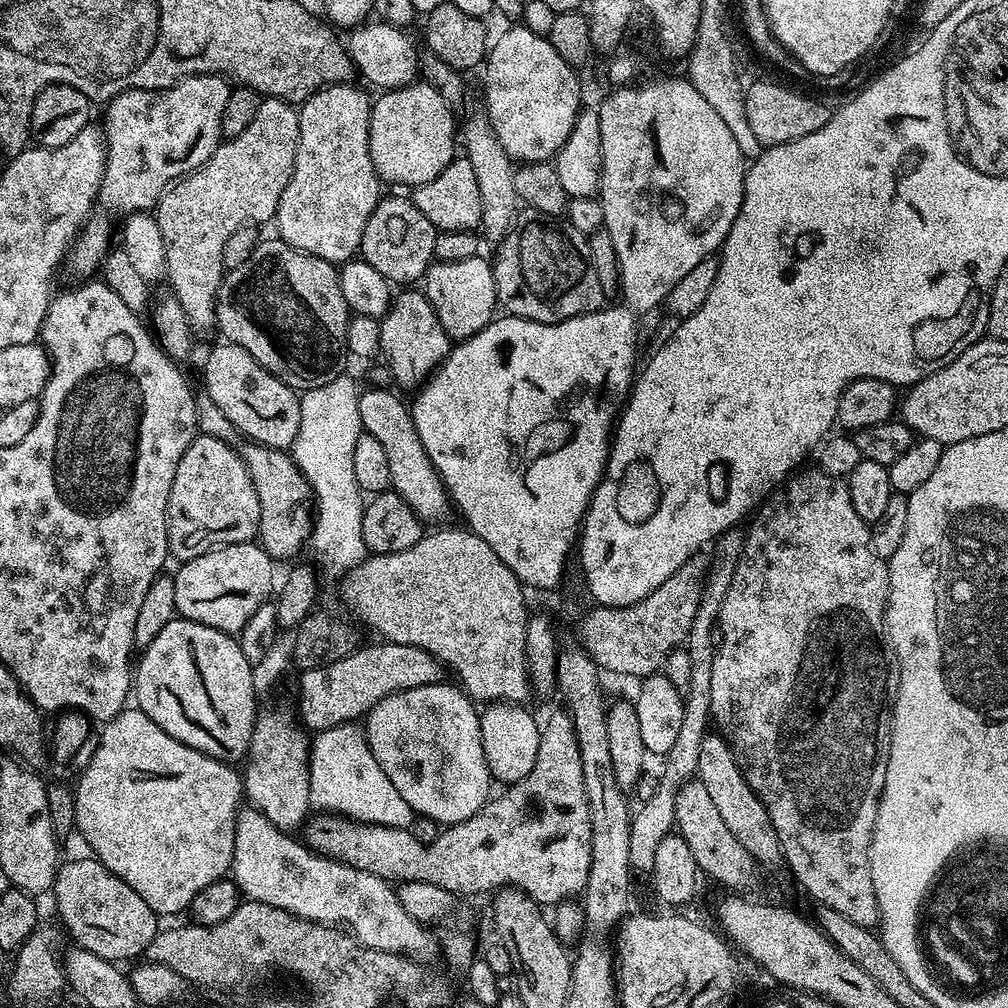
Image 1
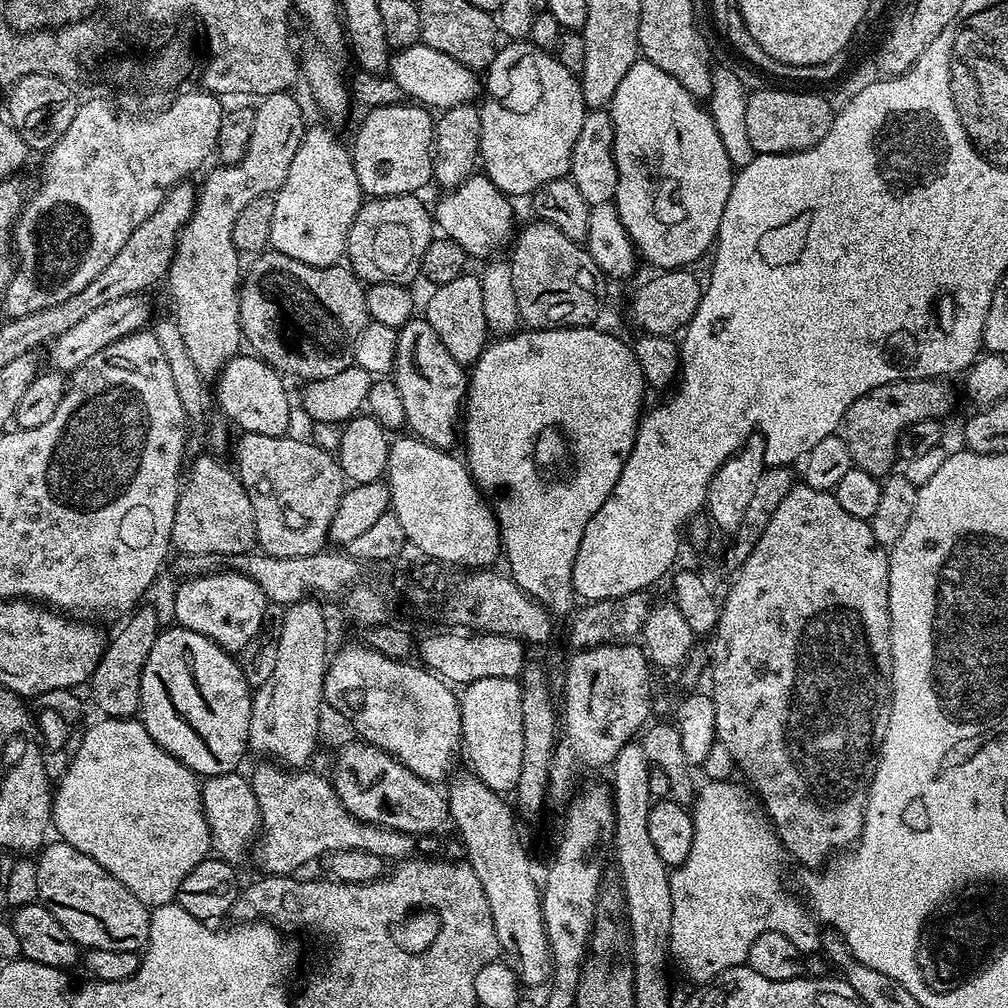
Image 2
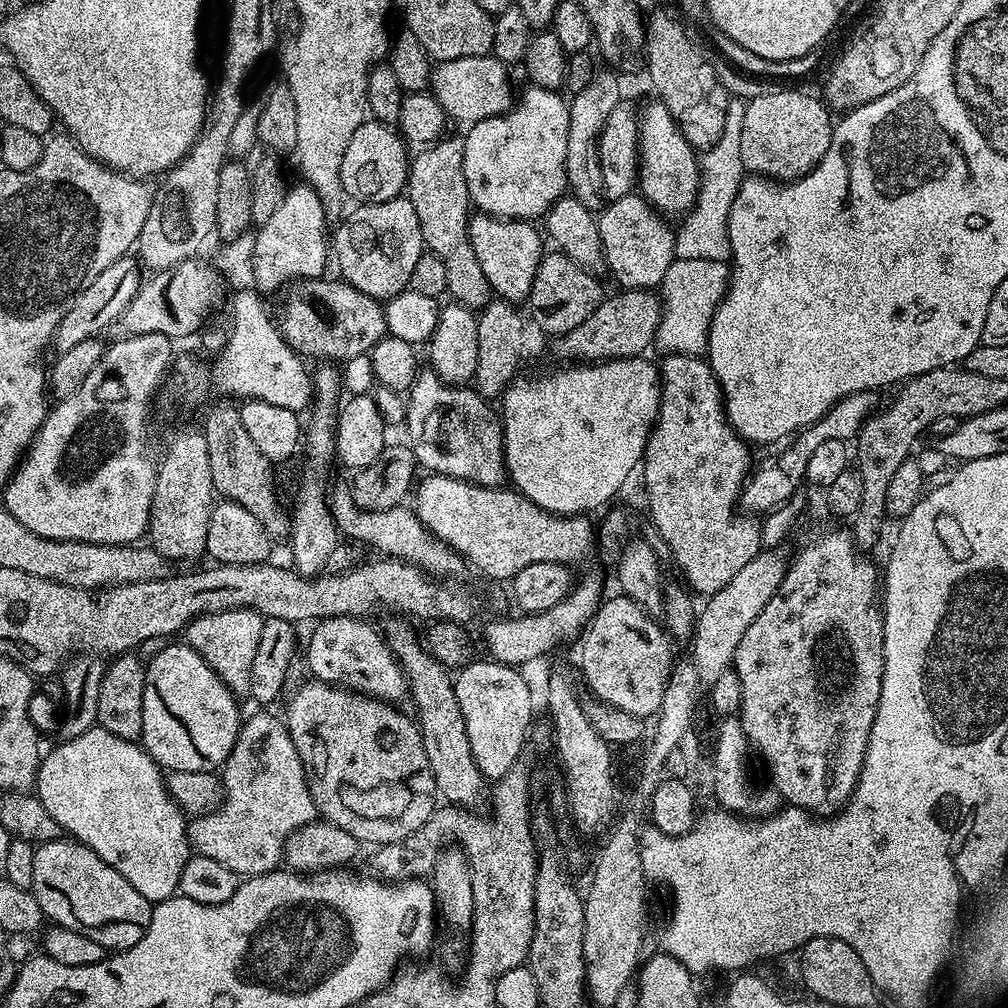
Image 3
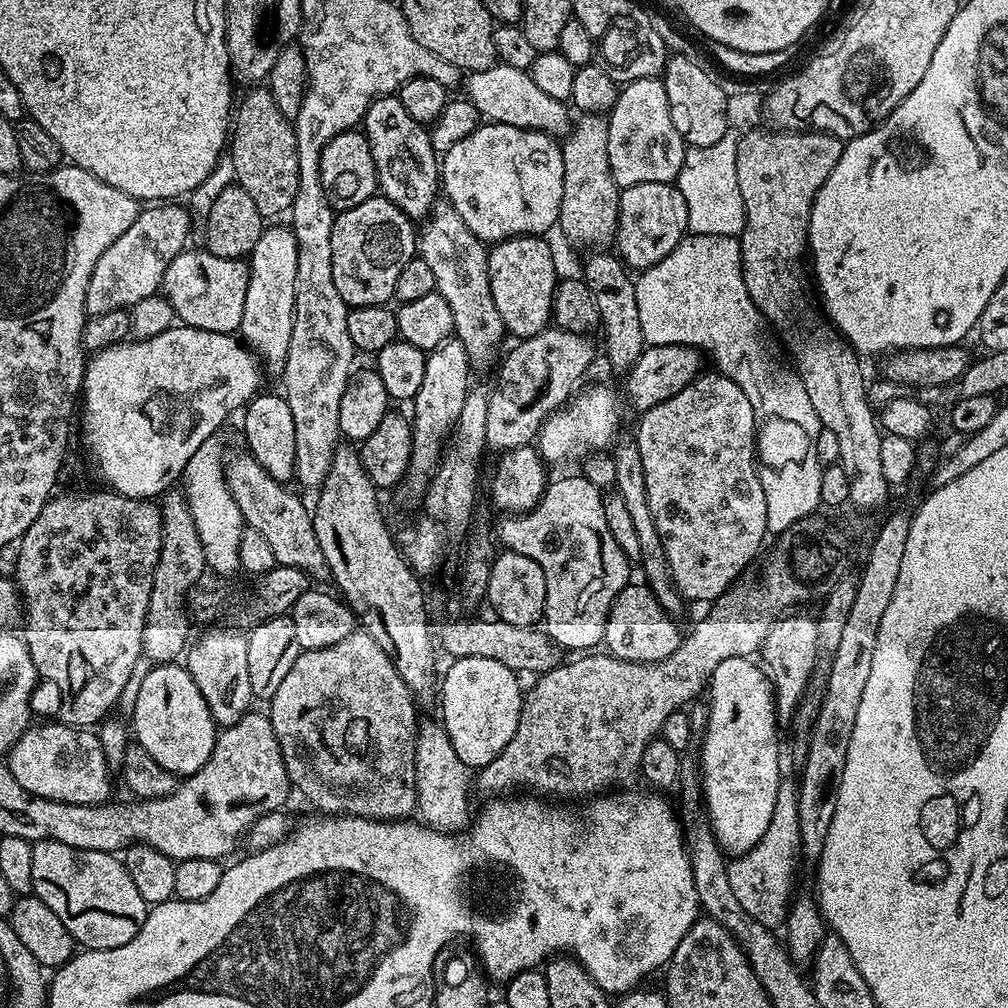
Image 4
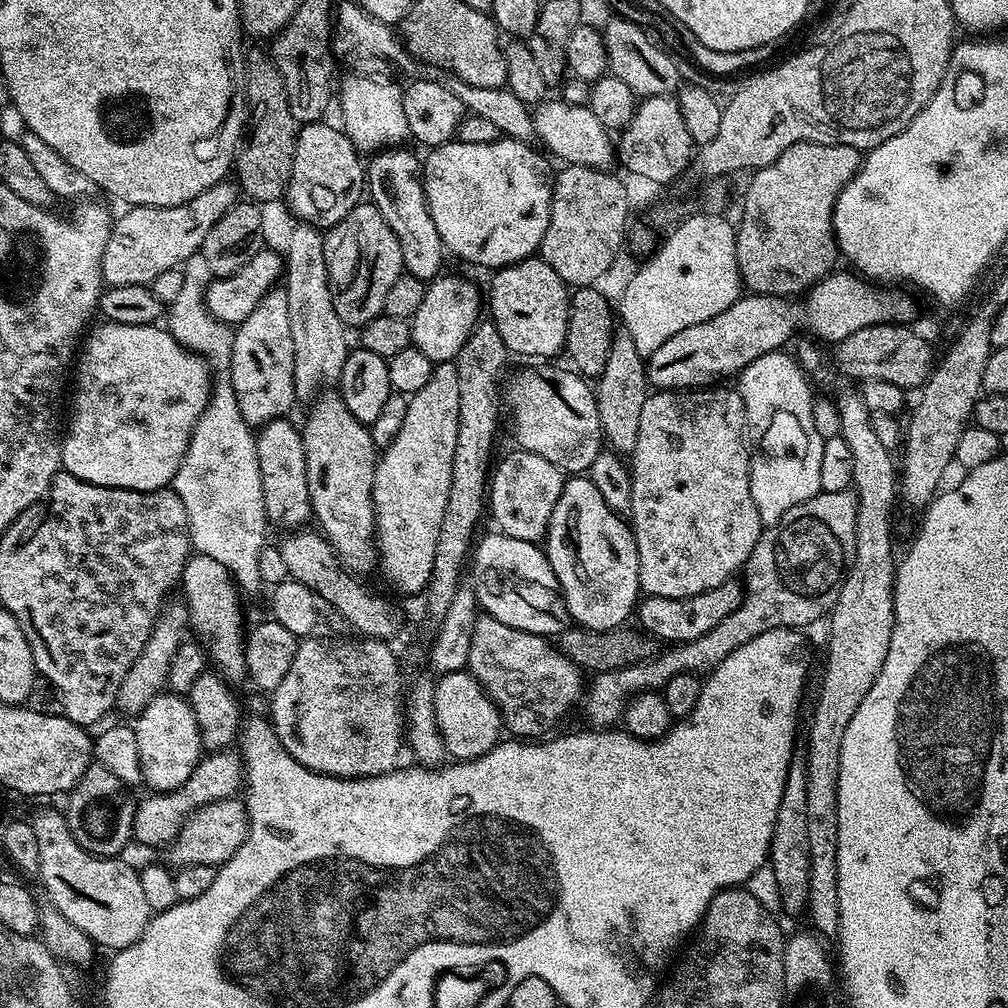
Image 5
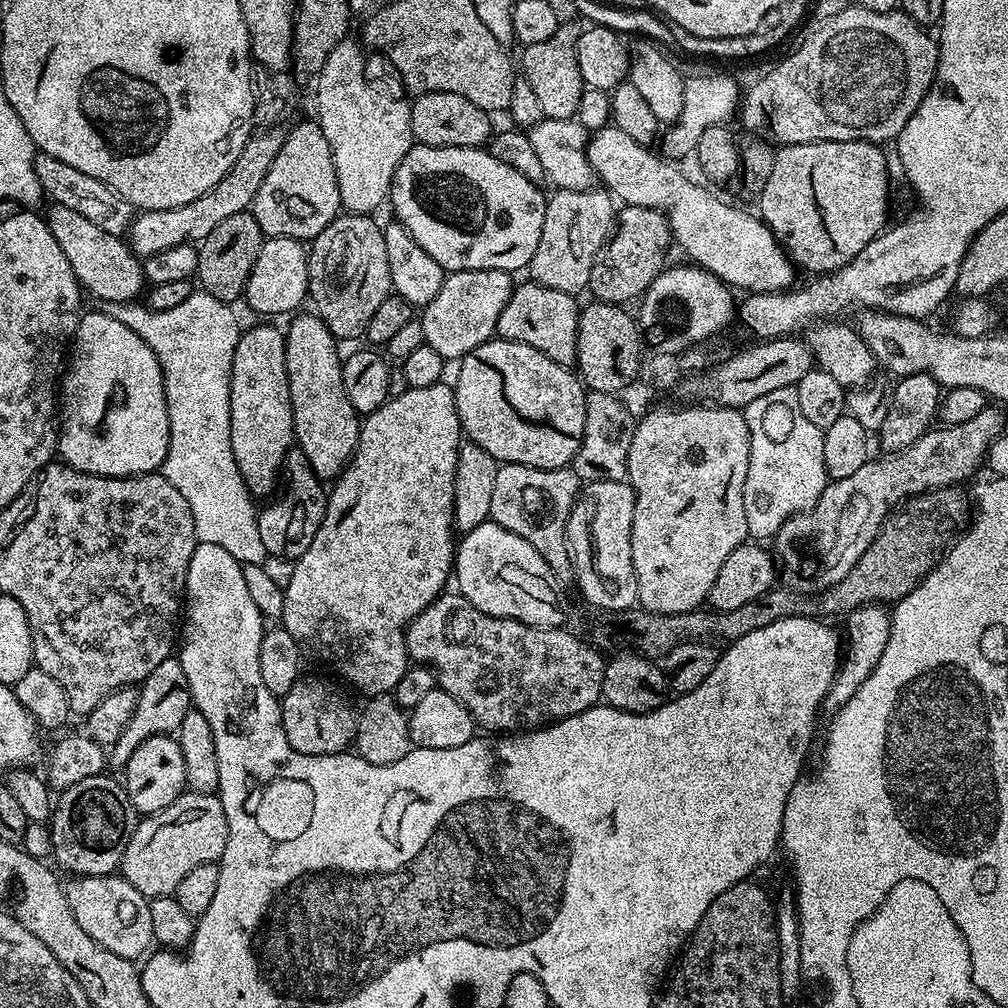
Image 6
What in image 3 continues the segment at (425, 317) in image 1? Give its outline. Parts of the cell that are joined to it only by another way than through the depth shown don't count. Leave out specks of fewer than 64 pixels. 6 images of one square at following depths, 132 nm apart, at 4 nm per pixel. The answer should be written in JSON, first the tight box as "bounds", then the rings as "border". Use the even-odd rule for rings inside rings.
{"bounds":[406,370,505,488],"border":[[[425,370],[417,375],[406,399],[406,443],[425,473],[453,476],[470,484],[479,484],[482,488],[498,488],[505,483],[502,424],[499,419],[492,420],[492,412],[488,409],[491,407],[479,392],[468,386],[444,384],[435,372]]]}

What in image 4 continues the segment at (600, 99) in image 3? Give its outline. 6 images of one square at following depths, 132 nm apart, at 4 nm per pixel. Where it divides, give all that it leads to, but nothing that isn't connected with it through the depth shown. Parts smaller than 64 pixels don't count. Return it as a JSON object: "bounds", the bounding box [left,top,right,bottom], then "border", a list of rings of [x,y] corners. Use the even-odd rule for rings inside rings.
{"bounds":[558,114,621,250],"border":[[[584,114],[579,119],[562,140],[564,181],[558,228],[570,243],[587,250],[600,250],[616,239],[621,189],[610,174],[610,158],[606,154],[607,119],[600,114]]]}

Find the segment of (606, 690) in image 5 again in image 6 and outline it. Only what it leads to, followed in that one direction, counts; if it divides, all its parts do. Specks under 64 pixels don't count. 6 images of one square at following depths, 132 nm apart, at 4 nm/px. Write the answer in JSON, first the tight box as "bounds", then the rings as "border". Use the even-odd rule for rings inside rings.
{"bounds":[774,406,1006,594],"border":[[[989,406],[982,410],[970,422],[958,422],[958,426],[944,426],[937,430],[929,430],[924,433],[918,442],[914,442],[908,448],[893,451],[885,460],[870,458],[866,466],[861,466],[857,472],[850,474],[850,478],[838,478],[829,480],[828,485],[822,490],[818,502],[814,502],[812,508],[805,512],[794,514],[778,529],[774,537],[774,559],[778,565],[779,575],[782,577],[783,587],[791,588],[801,594],[819,594],[826,589],[842,582],[850,570],[866,554],[866,550],[874,542],[874,538],[880,533],[880,525],[892,515],[894,509],[903,504],[912,496],[920,492],[932,492],[936,488],[950,488],[963,485],[963,480],[968,480],[988,455],[988,448],[1000,435],[1006,432],[1004,416],[1001,409]]]}

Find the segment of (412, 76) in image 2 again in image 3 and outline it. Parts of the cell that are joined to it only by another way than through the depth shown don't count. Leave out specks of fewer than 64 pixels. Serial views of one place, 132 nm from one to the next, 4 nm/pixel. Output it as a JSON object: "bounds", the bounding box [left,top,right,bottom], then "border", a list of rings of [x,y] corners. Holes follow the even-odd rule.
{"bounds":[430,55,514,126],"border":[[[494,55],[474,58],[442,60],[435,65],[430,81],[431,95],[442,106],[442,110],[453,121],[461,120],[464,126],[494,118],[508,111],[514,103],[512,84],[508,81],[509,69]]]}

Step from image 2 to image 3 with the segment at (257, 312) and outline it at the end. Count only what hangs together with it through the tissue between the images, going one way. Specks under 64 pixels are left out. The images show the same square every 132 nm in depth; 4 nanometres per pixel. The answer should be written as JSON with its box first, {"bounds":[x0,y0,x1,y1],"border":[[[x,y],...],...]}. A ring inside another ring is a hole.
{"bounds":[278,278,388,362],"border":[[[305,278],[303,280],[293,280],[291,284],[283,289],[282,295],[284,297],[280,300],[278,327],[281,334],[284,335],[284,341],[292,347],[293,352],[301,357],[317,356],[320,362],[343,362],[350,358],[358,358],[371,353],[372,347],[388,331],[386,318],[384,317],[384,304],[370,298],[370,294],[362,294],[362,290],[350,286],[342,278],[328,279]]]}

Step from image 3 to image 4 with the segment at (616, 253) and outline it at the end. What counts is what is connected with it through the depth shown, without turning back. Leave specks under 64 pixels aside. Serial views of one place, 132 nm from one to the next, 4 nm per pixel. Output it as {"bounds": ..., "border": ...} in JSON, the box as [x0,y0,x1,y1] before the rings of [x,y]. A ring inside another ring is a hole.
{"bounds":[615,182,689,272],"border":[[[638,182],[638,186],[621,188],[615,251],[629,269],[641,272],[656,265],[681,243],[689,231],[687,222],[686,201],[675,183]]]}

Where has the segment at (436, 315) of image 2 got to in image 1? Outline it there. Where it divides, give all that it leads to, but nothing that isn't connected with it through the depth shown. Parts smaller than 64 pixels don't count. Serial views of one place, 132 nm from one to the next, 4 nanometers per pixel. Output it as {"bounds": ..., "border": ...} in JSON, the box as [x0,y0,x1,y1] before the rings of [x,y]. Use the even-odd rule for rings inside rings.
{"bounds":[422,254,498,342],"border":[[[479,254],[474,258],[462,258],[462,262],[436,260],[429,264],[422,277],[422,291],[430,306],[434,306],[434,314],[438,314],[438,322],[442,322],[442,330],[446,330],[452,342],[468,340],[478,334],[498,312],[492,266]]]}

